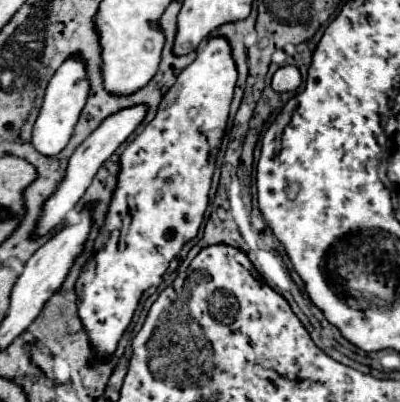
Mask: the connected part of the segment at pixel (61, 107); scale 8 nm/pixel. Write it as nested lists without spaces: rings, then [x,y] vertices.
[[[70,57],[70,61],[64,61],[54,77],[50,79],[44,95],[44,103],[40,109],[40,115],[34,123],[34,135],[32,145],[42,155],[58,155],[70,141],[74,125],[78,123],[80,111],[86,105],[86,97],[90,95],[90,81],[86,81],[86,65],[82,65],[82,57]]]

